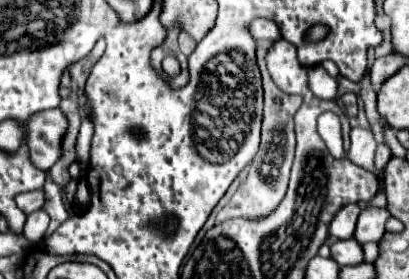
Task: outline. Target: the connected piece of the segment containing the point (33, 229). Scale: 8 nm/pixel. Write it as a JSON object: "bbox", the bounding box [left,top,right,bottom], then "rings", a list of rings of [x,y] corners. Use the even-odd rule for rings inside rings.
{"bbox":[25,208,49,240],"rings":[[[43,208],[35,210],[33,214],[29,214],[27,216],[27,224],[25,224],[27,238],[29,240],[43,240],[43,234],[47,230],[47,224],[49,224],[49,214]]]}

